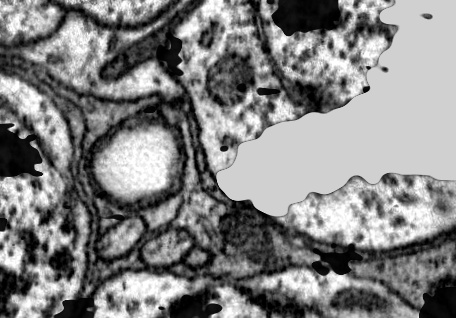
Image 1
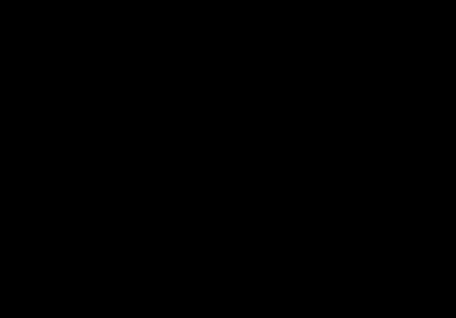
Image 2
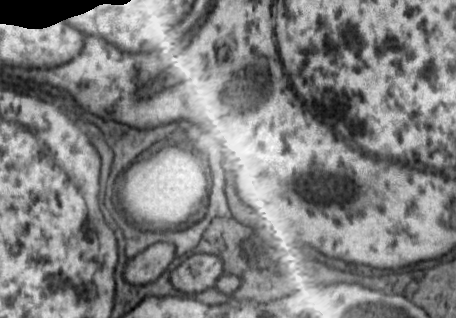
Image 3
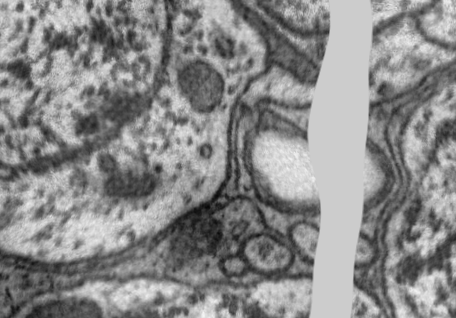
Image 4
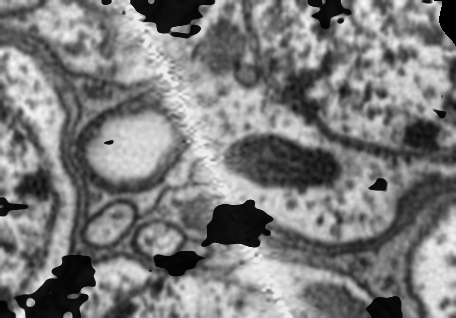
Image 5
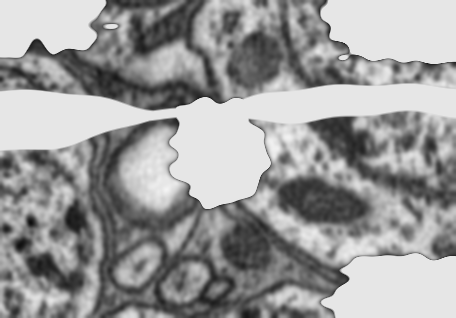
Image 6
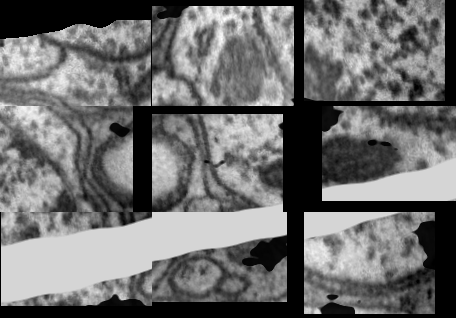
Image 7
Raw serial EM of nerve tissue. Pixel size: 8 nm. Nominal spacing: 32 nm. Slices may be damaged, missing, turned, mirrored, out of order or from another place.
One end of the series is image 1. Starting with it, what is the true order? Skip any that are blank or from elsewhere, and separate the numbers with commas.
1, 4, 3, 6, 7, 5

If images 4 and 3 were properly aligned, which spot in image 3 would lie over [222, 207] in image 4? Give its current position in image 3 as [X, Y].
[240, 226]

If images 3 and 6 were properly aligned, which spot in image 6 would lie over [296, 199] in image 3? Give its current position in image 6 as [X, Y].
[293, 208]

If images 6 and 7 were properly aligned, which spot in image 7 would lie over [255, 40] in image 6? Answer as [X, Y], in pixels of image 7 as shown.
[231, 50]

